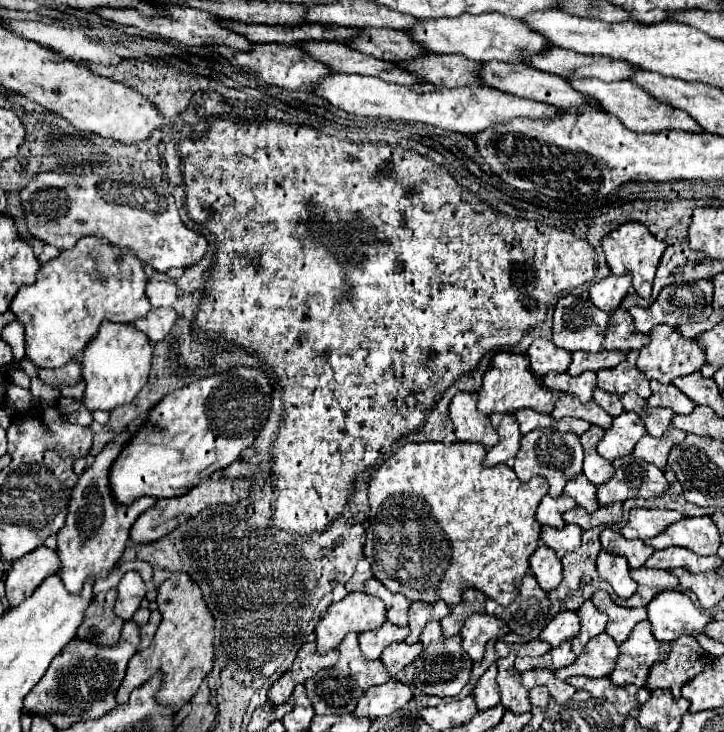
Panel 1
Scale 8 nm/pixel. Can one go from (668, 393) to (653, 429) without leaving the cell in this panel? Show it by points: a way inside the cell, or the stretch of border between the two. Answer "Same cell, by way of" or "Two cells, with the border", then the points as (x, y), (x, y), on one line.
Two cells, with the border (646, 401), (647, 405), (650, 405), (651, 407), (662, 407), (665, 409), (673, 410), (673, 413), (675, 415)

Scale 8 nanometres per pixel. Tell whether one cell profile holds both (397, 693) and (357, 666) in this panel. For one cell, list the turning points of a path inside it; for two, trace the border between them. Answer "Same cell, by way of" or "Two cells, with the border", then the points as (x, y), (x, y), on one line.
Two cells, with the border (354, 713), (358, 700), (360, 700), (361, 695), (366, 690), (372, 689), (372, 686), (385, 684), (388, 680), (393, 679)

